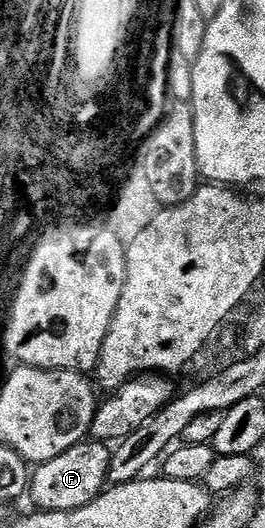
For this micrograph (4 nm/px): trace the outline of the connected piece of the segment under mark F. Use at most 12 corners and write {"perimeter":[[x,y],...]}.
{"perimeter":[[89,437],[38,463],[38,511],[83,509],[106,490],[110,444]]}

